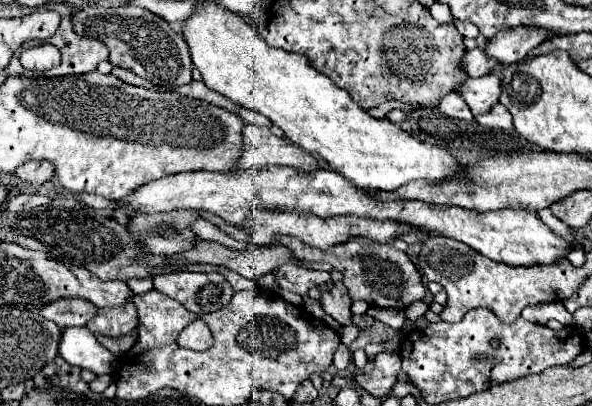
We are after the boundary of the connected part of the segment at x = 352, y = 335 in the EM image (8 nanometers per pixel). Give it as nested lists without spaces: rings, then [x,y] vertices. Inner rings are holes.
[[[346,325],[346,327],[340,327],[338,333],[342,337],[342,343],[344,345],[350,345],[360,335],[360,327],[358,325]]]

